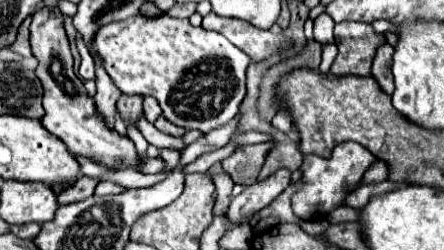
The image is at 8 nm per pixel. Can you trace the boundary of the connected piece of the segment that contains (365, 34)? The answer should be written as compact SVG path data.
M342 21L334 27L334 41L338 45L338 57L332 63L334 75L370 75L370 67L374 61L374 53L378 45L382 45L384 35L376 33L368 23L354 23L354 21Z

